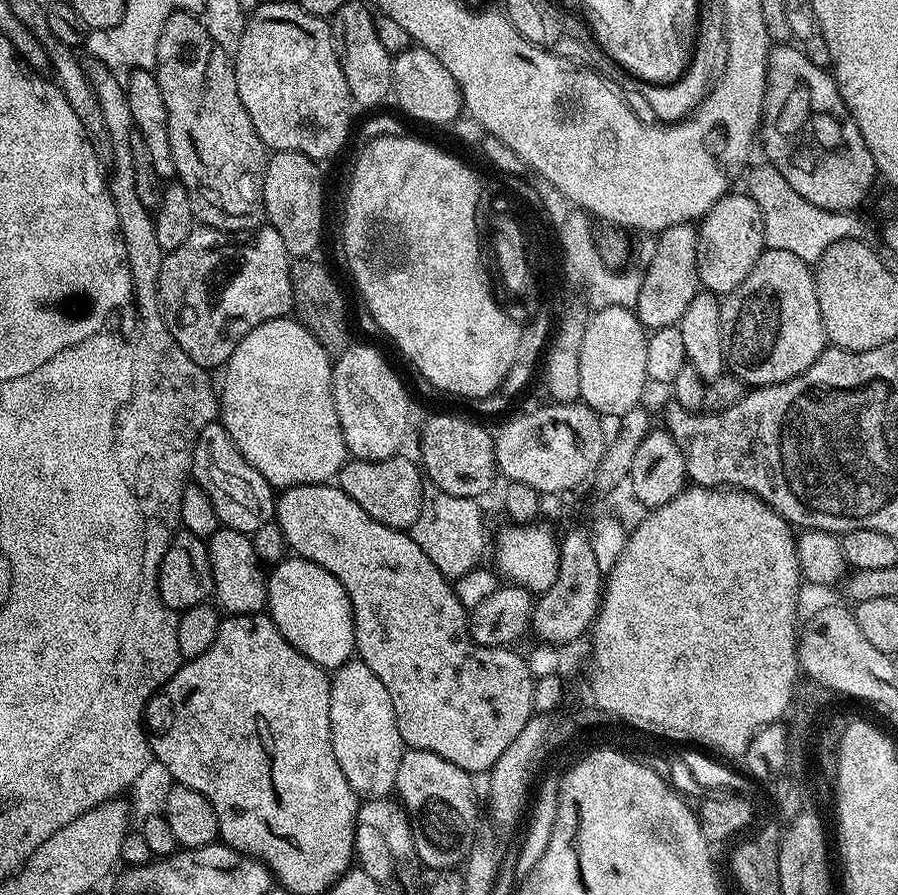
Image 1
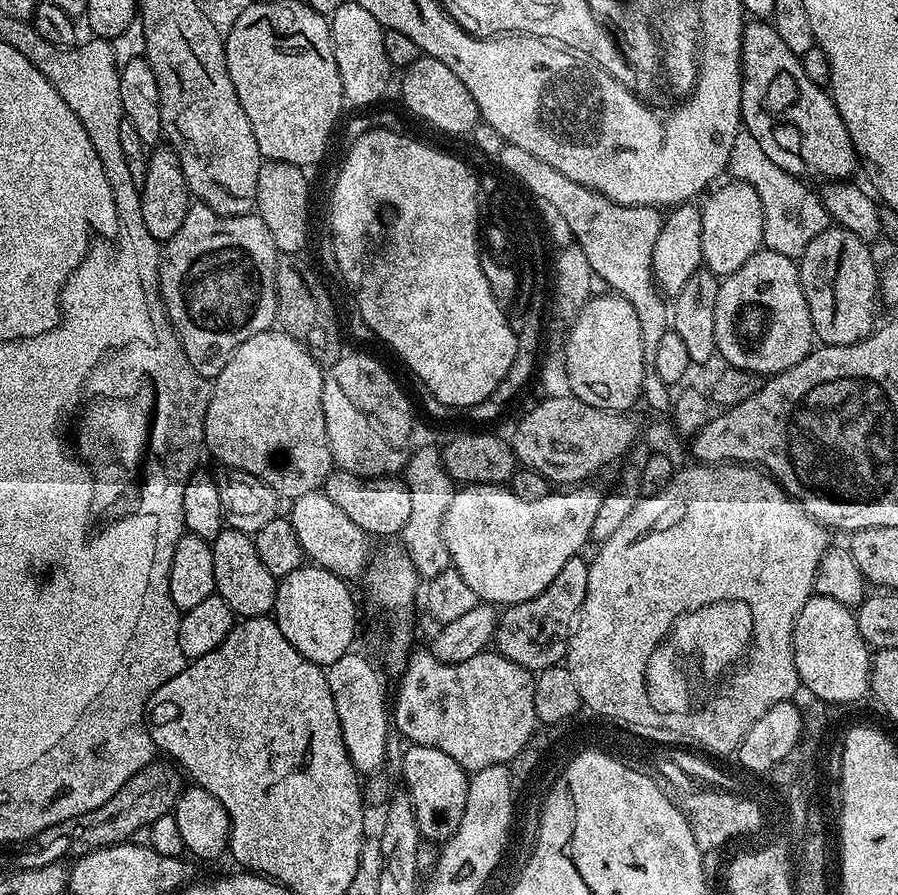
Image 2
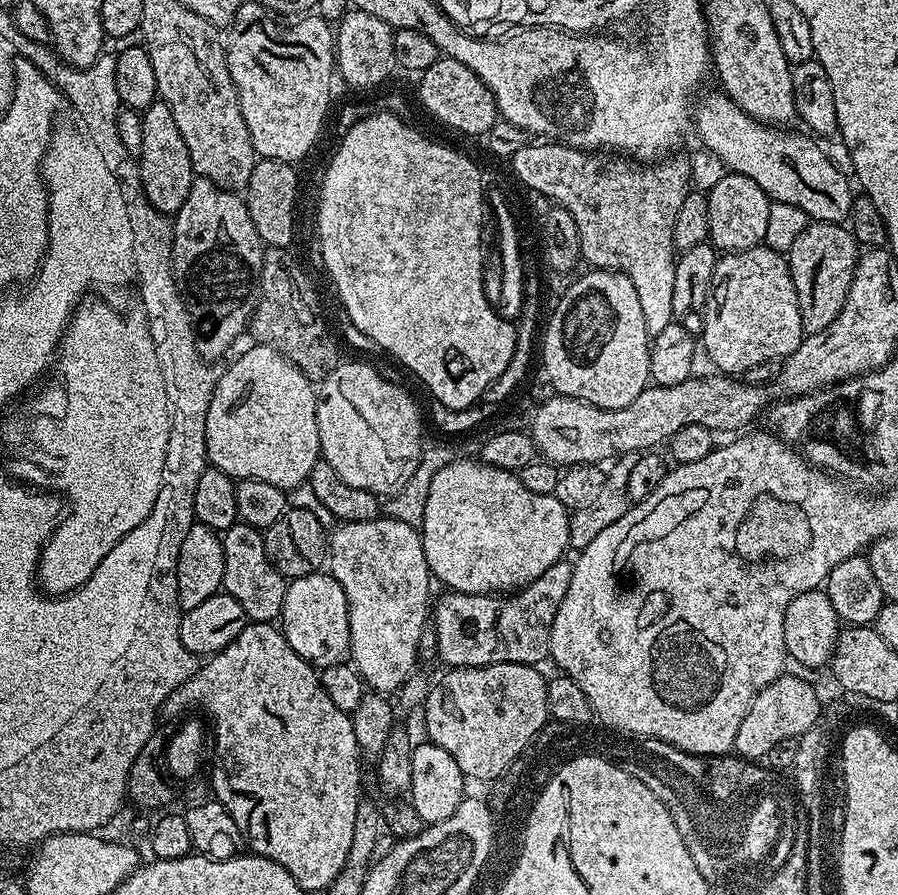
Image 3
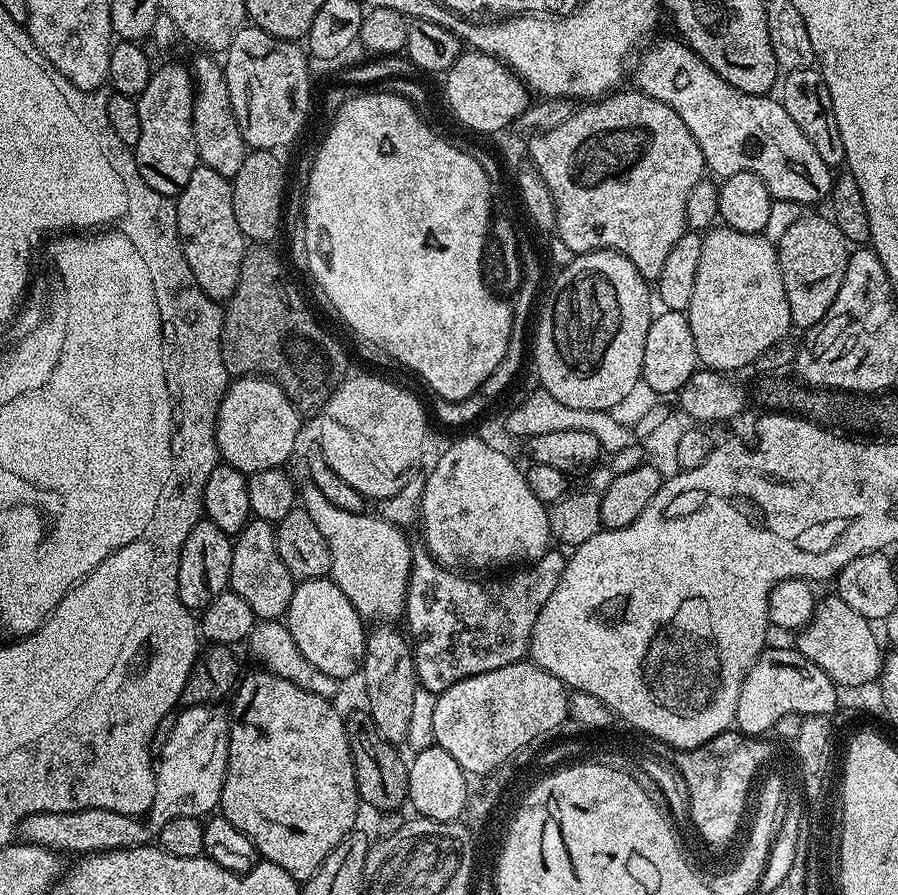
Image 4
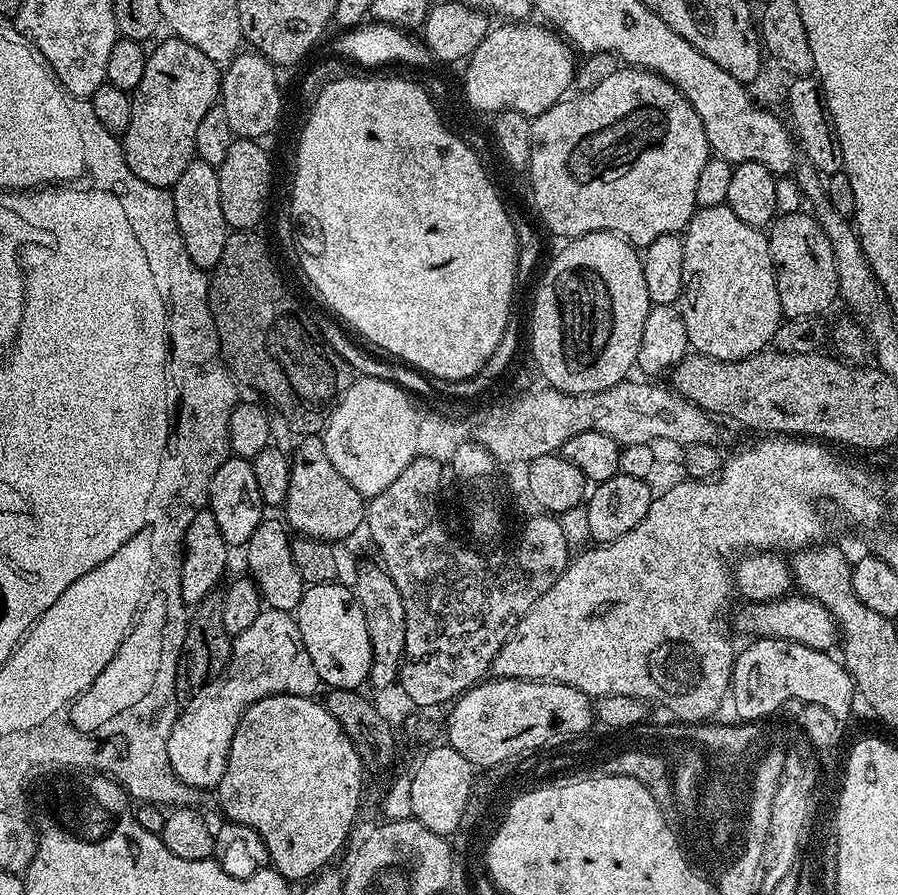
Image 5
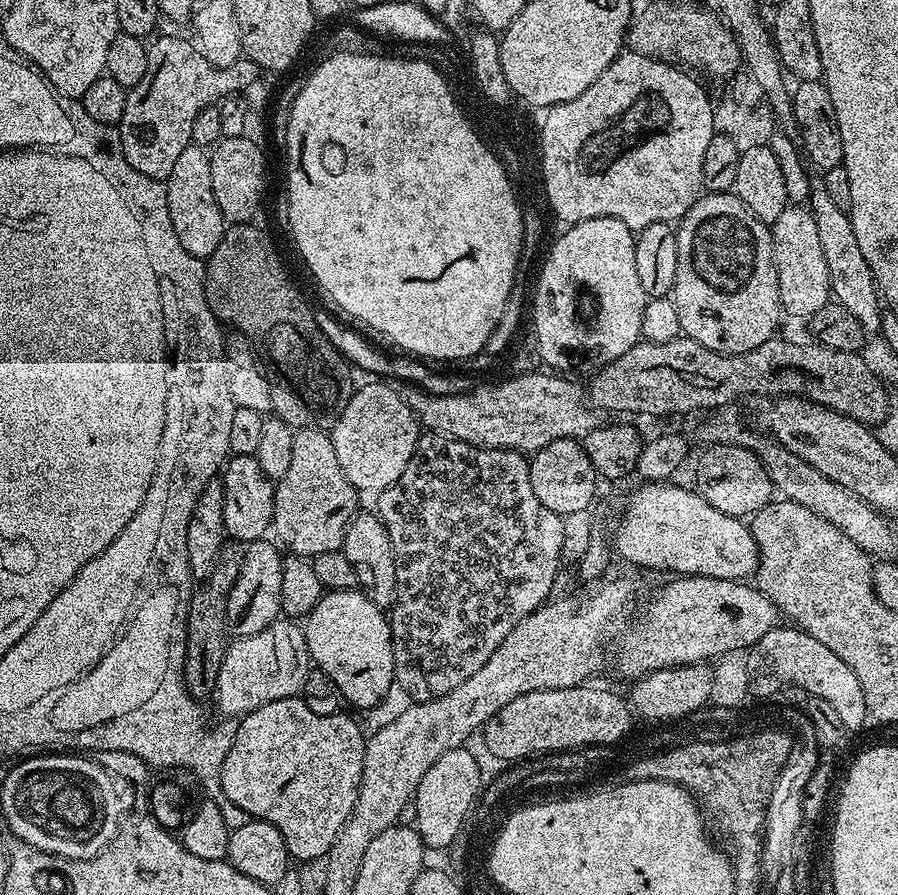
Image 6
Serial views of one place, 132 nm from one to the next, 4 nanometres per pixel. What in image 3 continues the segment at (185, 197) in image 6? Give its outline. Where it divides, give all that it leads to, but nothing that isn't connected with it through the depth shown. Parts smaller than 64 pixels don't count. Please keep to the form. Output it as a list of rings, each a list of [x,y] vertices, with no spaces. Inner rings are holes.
[[[193,179],[186,202],[175,212],[172,220],[172,276],[188,305],[188,315],[194,321],[196,349],[203,360],[217,362],[232,348],[232,343],[249,327],[258,299],[265,250],[264,239],[250,222],[248,206],[243,195],[219,188],[209,180]]]

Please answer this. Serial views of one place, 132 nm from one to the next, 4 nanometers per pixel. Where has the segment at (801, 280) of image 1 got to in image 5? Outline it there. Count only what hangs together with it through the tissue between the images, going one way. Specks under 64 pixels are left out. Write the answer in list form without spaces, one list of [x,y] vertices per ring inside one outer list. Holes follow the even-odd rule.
[[[719,204],[718,206],[710,206],[709,208],[700,208],[692,216],[692,220],[688,223],[687,228],[682,233],[684,241],[684,253],[682,254],[682,290],[678,307],[682,314],[682,322],[686,322],[686,334],[688,335],[688,343],[699,355],[709,356],[715,360],[741,360],[747,356],[752,356],[756,352],[763,352],[772,344],[774,334],[778,330],[782,319],[780,311],[780,299],[778,298],[778,286],[776,285],[776,269],[772,267],[772,255],[768,249],[767,235],[761,229],[754,226],[746,226],[746,222],[742,222],[742,218],[738,218],[738,214],[734,214],[734,210],[730,210],[727,204]]]

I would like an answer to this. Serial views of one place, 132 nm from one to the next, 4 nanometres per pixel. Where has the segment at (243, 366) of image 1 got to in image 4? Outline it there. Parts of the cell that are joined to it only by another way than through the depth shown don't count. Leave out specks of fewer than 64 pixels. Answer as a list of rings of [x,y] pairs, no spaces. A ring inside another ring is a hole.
[[[262,376],[233,379],[224,392],[216,419],[216,445],[221,461],[245,474],[284,468],[293,459],[300,420],[301,412],[273,380]]]

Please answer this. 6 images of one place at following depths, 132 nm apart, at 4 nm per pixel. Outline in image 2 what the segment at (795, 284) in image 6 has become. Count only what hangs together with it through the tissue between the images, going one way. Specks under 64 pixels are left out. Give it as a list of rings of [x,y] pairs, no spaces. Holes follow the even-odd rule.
[[[830,226],[806,250],[798,257],[800,269],[800,285],[806,294],[806,306],[810,306],[810,322],[815,339],[821,345],[833,344],[834,346],[846,346],[856,344],[859,340],[865,340],[871,336],[877,327],[876,304],[878,305],[878,293],[880,290],[880,273],[878,260],[872,257],[872,252],[865,241],[859,240],[850,230],[839,226]]]

